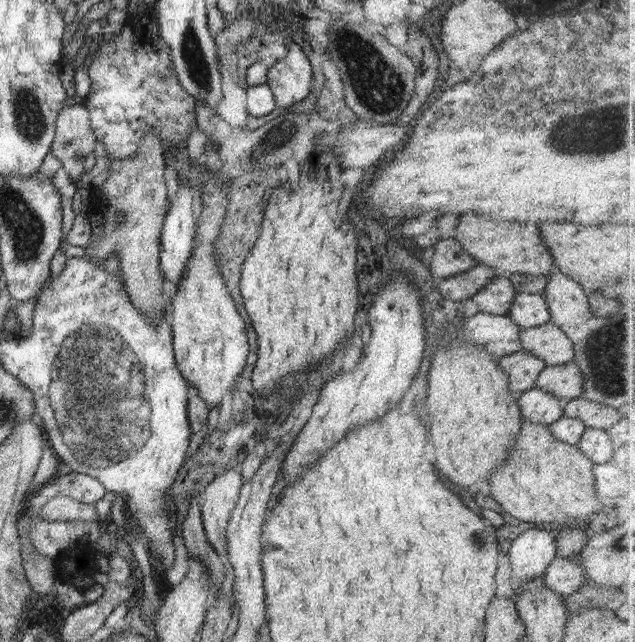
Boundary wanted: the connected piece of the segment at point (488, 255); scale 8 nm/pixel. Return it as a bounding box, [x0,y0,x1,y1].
[455,214,559,276]

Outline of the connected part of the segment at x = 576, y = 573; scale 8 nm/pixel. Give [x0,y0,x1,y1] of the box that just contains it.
[543,557,586,598]

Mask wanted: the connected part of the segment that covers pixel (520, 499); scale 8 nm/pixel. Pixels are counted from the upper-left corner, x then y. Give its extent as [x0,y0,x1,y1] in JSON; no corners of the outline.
[490,421,604,528]

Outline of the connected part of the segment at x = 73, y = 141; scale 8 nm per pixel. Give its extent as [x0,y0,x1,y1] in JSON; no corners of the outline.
[50,101,97,183]

